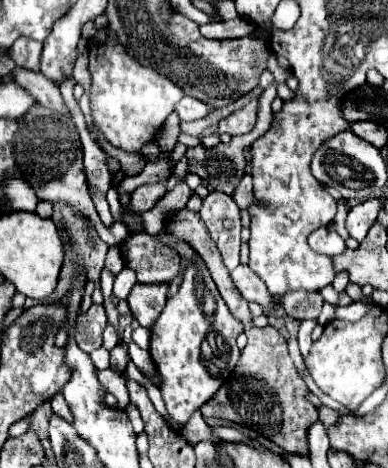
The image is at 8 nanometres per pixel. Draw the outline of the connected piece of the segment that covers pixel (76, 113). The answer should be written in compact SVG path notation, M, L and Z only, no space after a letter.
M76 108L76 110L70 110L70 112L72 112L74 124L80 132L80 140L82 140L82 148L84 148L84 174L86 174L88 190L98 192L100 196L106 196L106 192L110 190L110 184L112 184L112 170L110 170L108 156L90 138L82 110Z

